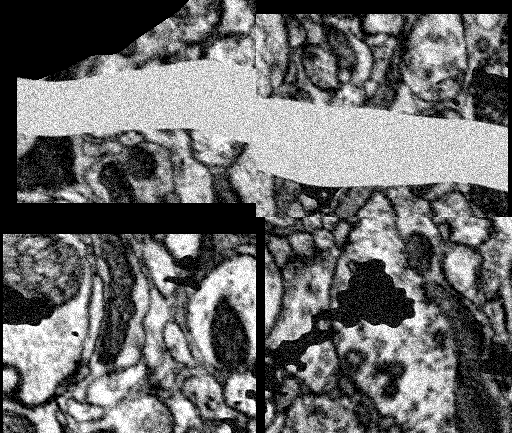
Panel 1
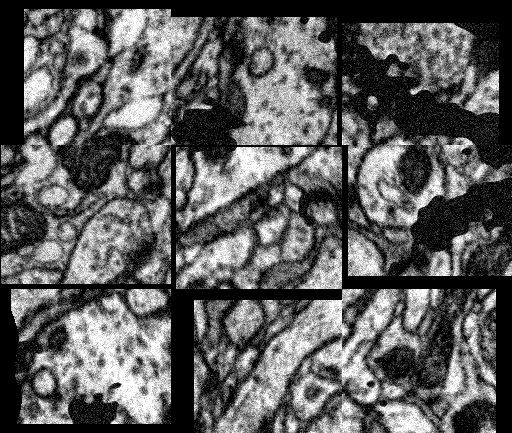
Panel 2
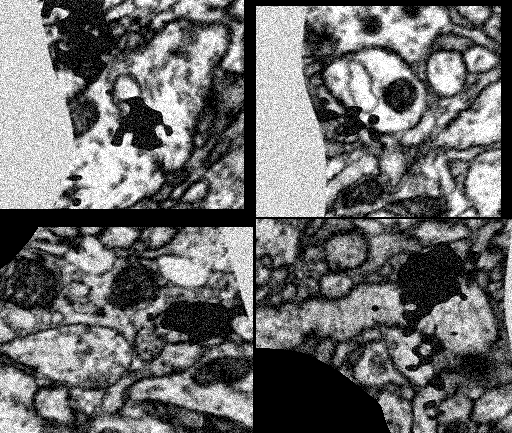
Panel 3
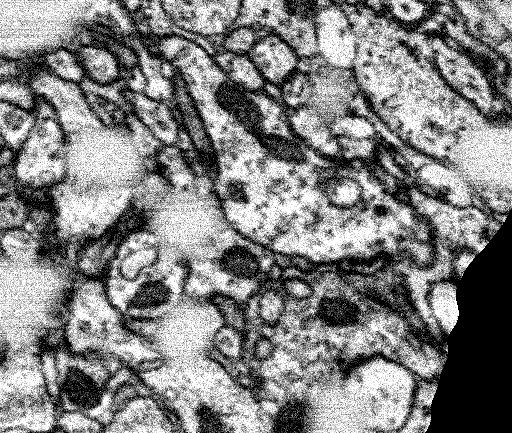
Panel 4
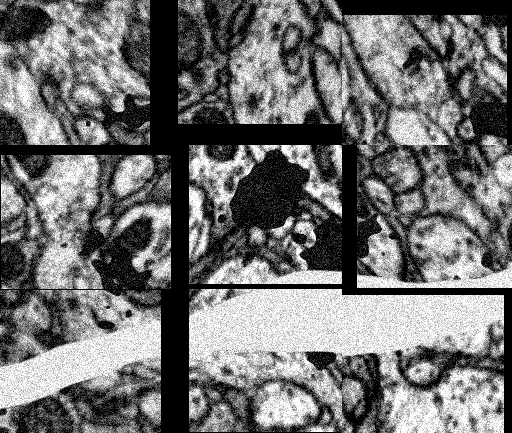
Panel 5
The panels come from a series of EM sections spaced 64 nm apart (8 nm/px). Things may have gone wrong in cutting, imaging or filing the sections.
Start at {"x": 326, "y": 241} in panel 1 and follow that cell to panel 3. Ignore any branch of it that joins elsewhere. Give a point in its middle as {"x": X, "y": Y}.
{"x": 489, "y": 230}

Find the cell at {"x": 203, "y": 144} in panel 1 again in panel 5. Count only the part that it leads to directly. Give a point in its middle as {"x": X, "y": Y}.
{"x": 283, "y": 404}

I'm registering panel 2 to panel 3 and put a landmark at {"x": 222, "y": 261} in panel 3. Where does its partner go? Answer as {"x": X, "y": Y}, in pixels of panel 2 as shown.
{"x": 170, "y": 77}

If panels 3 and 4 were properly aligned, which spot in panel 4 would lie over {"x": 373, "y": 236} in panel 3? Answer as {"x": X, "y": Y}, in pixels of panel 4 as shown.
{"x": 130, "y": 83}

